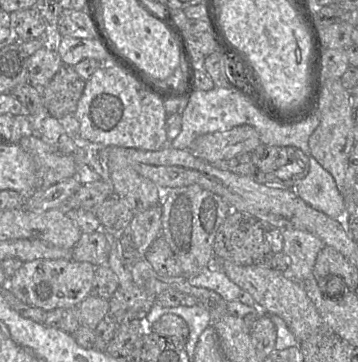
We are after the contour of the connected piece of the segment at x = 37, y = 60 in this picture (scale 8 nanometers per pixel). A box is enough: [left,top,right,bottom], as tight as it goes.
[28,47,62,87]

